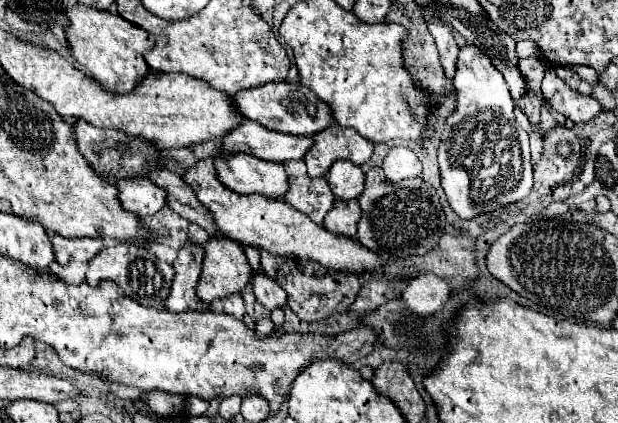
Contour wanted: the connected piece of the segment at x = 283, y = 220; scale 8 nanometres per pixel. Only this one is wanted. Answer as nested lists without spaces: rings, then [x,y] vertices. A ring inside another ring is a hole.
[[[202,159],[196,163],[196,167],[188,169],[184,175],[184,181],[194,189],[202,205],[210,209],[214,215],[214,221],[218,229],[244,245],[254,245],[258,249],[264,249],[268,253],[280,255],[280,257],[298,257],[302,261],[318,261],[326,269],[342,269],[342,273],[374,273],[384,269],[384,263],[378,255],[362,247],[358,241],[348,239],[348,237],[336,237],[334,233],[326,231],[324,227],[316,225],[310,217],[294,209],[282,199],[266,199],[262,195],[238,195],[232,189],[226,189],[220,181],[218,175],[214,173],[214,161]]]

